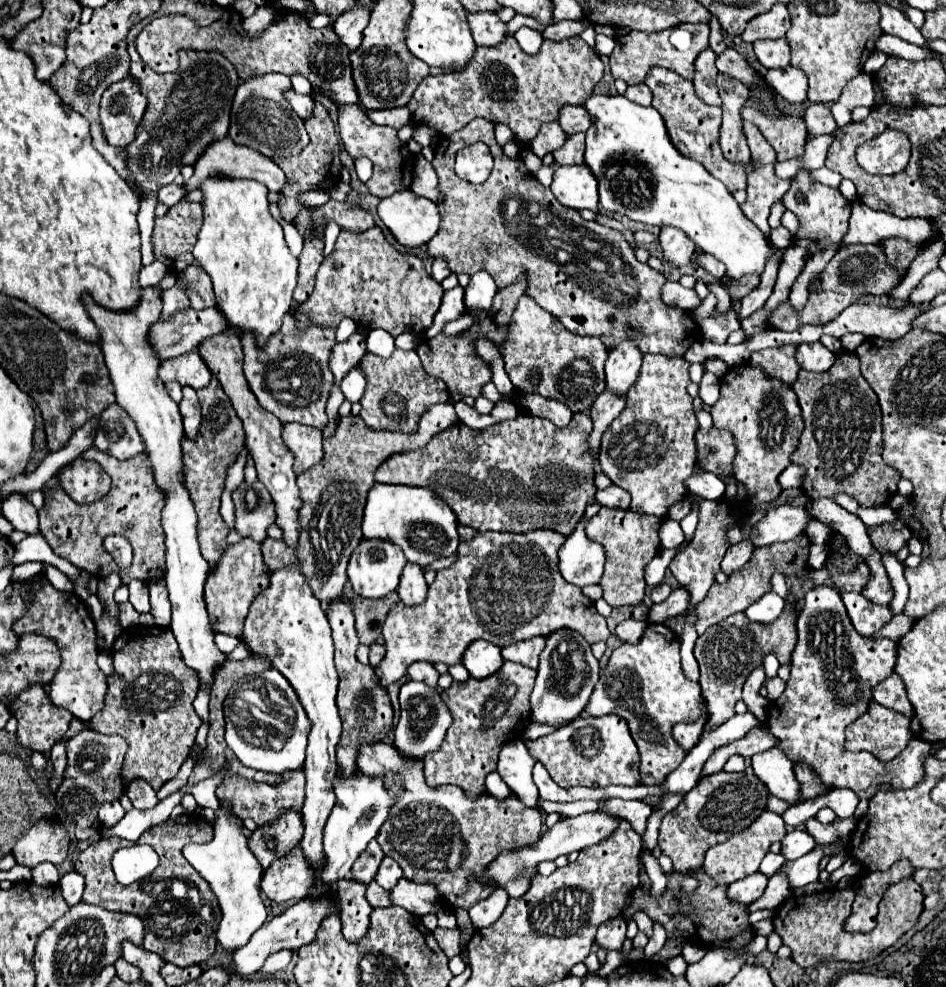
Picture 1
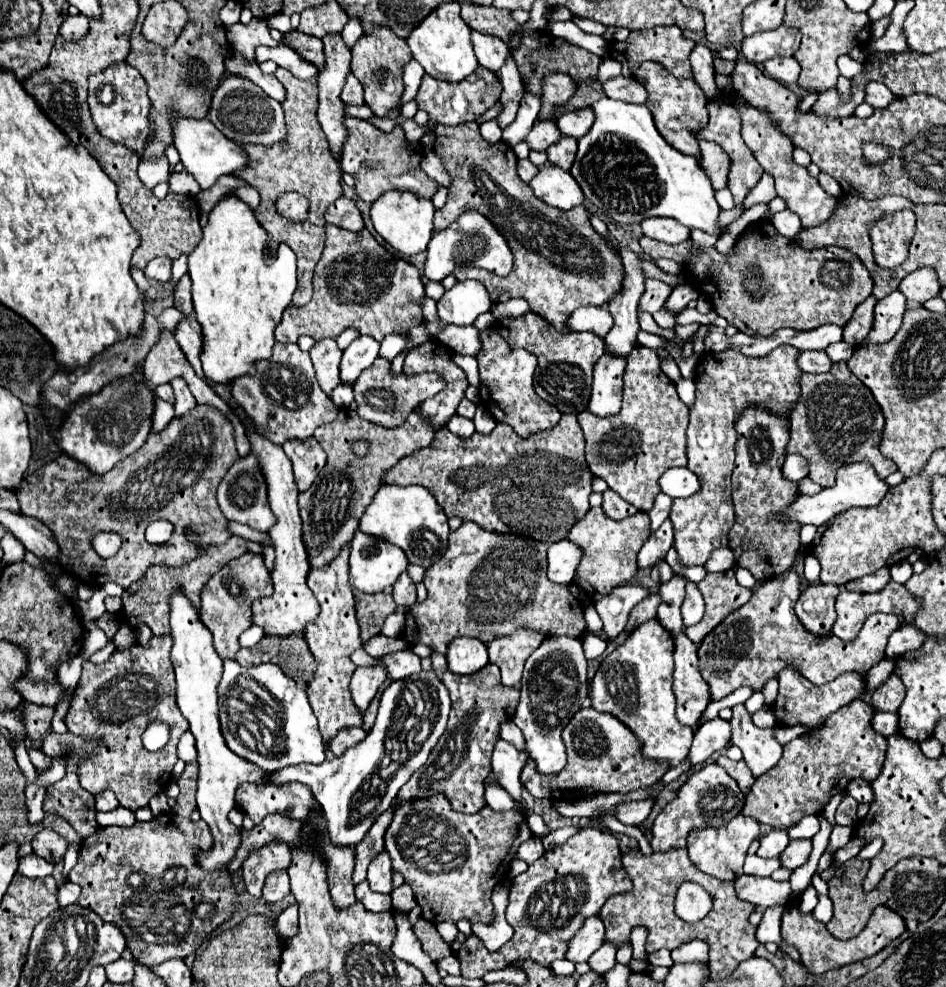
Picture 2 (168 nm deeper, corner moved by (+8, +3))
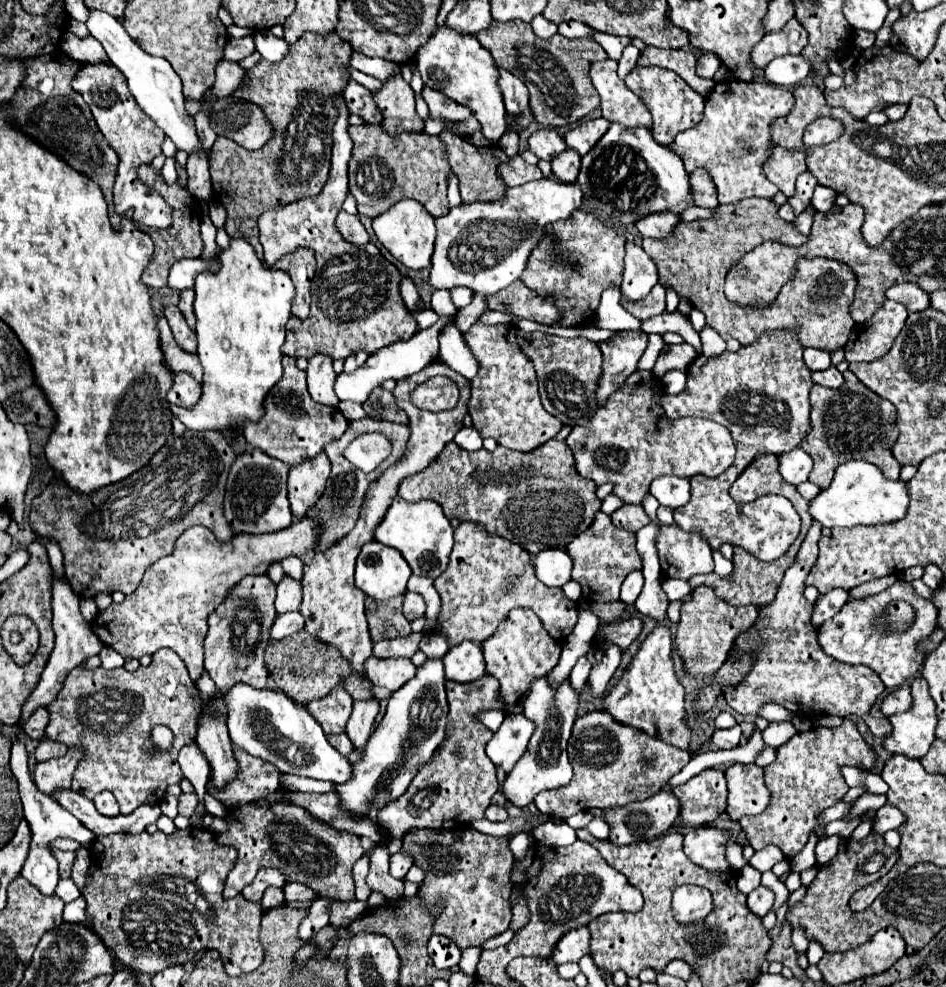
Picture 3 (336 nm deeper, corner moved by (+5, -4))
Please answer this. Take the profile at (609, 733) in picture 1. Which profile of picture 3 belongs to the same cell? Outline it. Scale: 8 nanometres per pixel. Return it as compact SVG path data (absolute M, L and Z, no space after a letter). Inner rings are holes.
M589 712L579 716L575 720L567 752L573 764L571 782L565 788L539 792L539 796L533 800L539 812L553 814L561 820L567 820L569 816L593 806L617 808L647 800L691 760L689 752L671 748L663 740L655 740L631 726L623 726L607 712Z

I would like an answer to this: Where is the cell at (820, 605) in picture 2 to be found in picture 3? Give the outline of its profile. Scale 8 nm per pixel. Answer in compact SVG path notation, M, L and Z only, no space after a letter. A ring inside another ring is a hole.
M831 590L827 594L821 594L813 604L811 622L815 622L815 626L819 628L825 620L833 618L847 600L849 600L849 594L845 590Z

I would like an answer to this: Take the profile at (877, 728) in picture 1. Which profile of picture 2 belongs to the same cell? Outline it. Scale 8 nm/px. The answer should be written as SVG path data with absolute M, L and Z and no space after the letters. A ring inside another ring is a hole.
M856 699L832 713L814 733L784 745L784 755L778 765L760 775L746 795L742 815L754 817L758 823L770 827L788 829L804 815L818 815L824 811L830 797L834 793L844 793L850 779L862 777L868 782L876 779L886 753L886 737L872 729L872 715L874 709Z

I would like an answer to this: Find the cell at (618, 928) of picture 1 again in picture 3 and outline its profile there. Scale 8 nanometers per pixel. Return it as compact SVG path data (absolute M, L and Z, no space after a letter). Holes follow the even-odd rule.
M577 928L567 932L567 936L563 936L555 950L553 950L553 960L557 964L565 964L565 962L579 962L585 954L591 954L591 932L587 932L587 928Z

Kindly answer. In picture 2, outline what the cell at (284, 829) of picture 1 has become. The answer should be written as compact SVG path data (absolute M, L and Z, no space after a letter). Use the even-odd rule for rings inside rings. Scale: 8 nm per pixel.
M280 843L266 845L262 851L250 853L250 857L242 865L242 879L246 885L246 891L252 897L262 895L264 879L278 869L288 869L290 865L290 849Z

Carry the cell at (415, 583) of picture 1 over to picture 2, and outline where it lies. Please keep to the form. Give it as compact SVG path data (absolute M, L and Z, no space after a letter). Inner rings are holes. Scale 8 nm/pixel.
M402 573L400 579L394 583L392 595L398 607L410 607L416 603L416 585L408 577L408 573Z

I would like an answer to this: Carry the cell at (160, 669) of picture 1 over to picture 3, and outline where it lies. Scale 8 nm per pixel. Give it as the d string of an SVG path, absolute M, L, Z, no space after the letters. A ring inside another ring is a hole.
M161 648L153 654L149 666L139 666L135 672L127 672L125 668L105 670L85 670L75 668L69 672L63 690L59 692L57 700L47 706L51 720L47 726L47 738L67 744L69 748L81 748L83 760L79 762L71 790L93 798L103 790L115 794L121 814L131 814L141 804L161 804L165 800L165 790L169 784L179 784L183 778L181 768L177 764L177 754L181 746L191 744L195 740L195 712L199 708L199 694L193 688L193 680L189 672L179 660L175 652L169 648ZM155 724L165 724L175 734L175 744L167 754L149 754L149 732Z

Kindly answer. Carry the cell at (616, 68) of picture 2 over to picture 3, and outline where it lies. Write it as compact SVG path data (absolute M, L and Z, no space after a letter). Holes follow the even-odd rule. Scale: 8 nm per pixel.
M633 44L627 45L622 53L622 60L618 60L617 74L625 79L628 73L635 67L640 51Z

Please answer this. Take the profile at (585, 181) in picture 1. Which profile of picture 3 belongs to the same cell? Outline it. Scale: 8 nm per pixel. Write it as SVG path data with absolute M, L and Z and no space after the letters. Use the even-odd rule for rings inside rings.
M541 178L517 188L509 188L507 198L501 202L461 204L435 220L437 240L429 284L437 290L467 286L475 292L473 302L457 312L459 316L455 326L461 332L467 332L473 320L487 310L485 296L507 288L523 274L523 268L527 268L527 258L541 238L541 228L557 220L565 220L579 210L581 196L581 188L575 182L565 184L553 178Z

